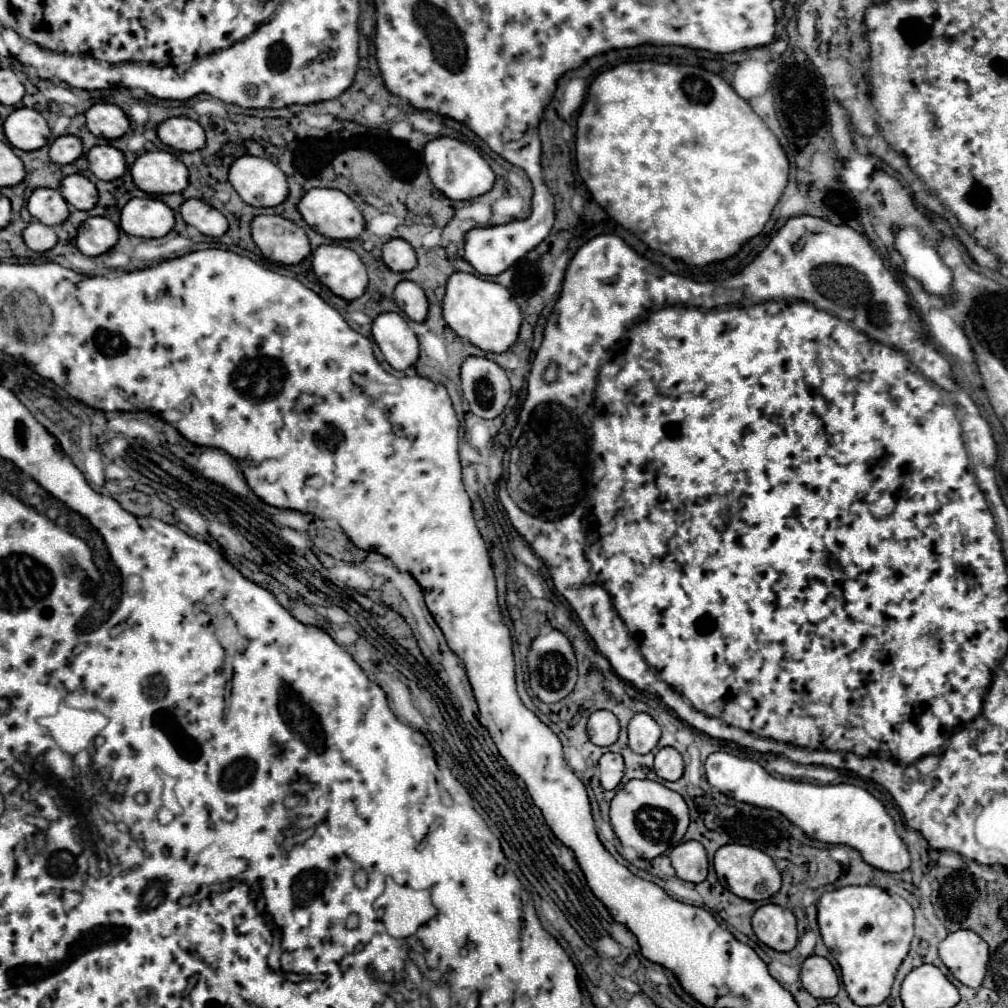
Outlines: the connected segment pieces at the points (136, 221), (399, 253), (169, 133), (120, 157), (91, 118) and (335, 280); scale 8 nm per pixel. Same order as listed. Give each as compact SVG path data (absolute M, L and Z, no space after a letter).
M131 199L121 209L121 229L127 235L159 239L165 237L175 225L173 209L161 199Z
M391 239L383 245L383 261L395 273L405 273L415 269L417 257L413 247L405 239Z
M171 117L159 125L159 139L175 151L199 151L205 147L203 127L187 117Z
M97 145L89 151L87 159L91 161L91 171L97 179L103 181L113 181L117 177L121 177L127 171L127 163L125 163L125 155L111 147L111 145Z
M97 103L87 113L87 129L95 137L103 139L119 139L129 129L129 119L121 107L113 103Z
M321 245L313 251L313 271L319 277L319 281L323 285L327 285L335 295L353 301L359 299L369 283L369 277L365 275L365 267L363 261L359 259L359 255L343 245Z

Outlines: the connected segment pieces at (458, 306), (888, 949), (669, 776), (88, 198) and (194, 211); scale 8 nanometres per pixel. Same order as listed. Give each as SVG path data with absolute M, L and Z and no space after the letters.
M453 273L449 277L443 299L443 317L461 339L487 353L507 351L517 341L521 327L521 311L511 293L503 285L471 273Z
M841 887L821 895L817 921L825 945L841 967L841 979L851 1001L859 1007L881 1005L891 993L897 969L913 939L913 907L881 887Z
M663 747L655 755L655 773L665 781L677 781L683 775L683 757L673 747Z
M67 175L59 187L61 195L75 209L89 211L97 203L97 187L83 175Z
M199 199L185 201L181 207L181 217L185 219L187 225L193 225L195 229L209 237L221 237L229 227L227 219L219 211L215 211L215 207Z

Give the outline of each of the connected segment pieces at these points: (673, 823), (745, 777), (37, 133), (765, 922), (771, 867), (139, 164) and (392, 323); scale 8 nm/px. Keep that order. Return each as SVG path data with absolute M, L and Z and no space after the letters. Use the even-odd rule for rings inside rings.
M631 779L627 785L623 785L617 791L615 799L611 801L611 825L613 825L623 847L633 847L641 859L653 859L653 857L657 857L657 855L661 855L681 843L681 839L689 827L689 807L677 791L667 789L659 781Z
M717 751L707 757L705 773L709 785L727 797L755 807L775 809L791 823L801 827L811 839L849 845L857 849L869 865L881 871L905 871L911 863L907 845L895 831L893 817L879 799L857 785L817 785L777 779L769 775L759 763L751 759L739 759L725 751Z
M15 109L7 119L5 119L5 135L9 139L9 143L21 151L35 151L41 149L51 131L47 121L41 117L41 113L37 113L35 109Z
M765 903L755 911L753 931L759 941L775 951L791 951L797 945L795 915L775 903Z
M739 843L723 845L715 853L713 865L715 865L719 881L731 893L735 893L737 897L743 897L743 899L749 899L749 901L767 901L781 887L781 873L777 871L773 859L767 853L763 853L763 851L755 849L755 847L749 847L749 845L739 845Z
M167 151L143 153L131 167L135 185L151 195L169 195L179 193L187 187L187 167Z
M381 313L375 319L373 339L379 345L385 361L397 371L405 371L419 357L417 335L407 325L407 319L399 313Z

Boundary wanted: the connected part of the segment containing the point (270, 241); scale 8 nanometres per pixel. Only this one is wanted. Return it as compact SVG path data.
M279 215L255 217L251 221L251 235L261 253L275 263L297 265L311 253L307 233Z

